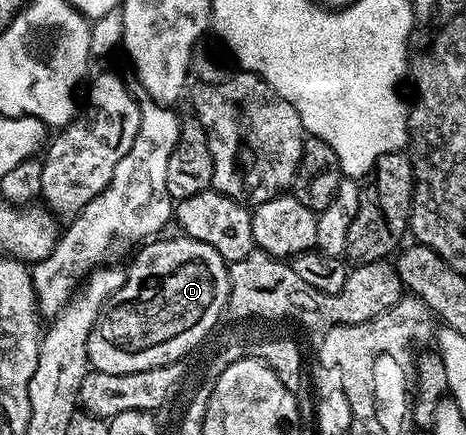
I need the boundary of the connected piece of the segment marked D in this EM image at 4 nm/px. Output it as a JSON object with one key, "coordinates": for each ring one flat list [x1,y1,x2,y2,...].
{"coordinates":[[157,237,141,245,144,247,137,252,128,270,128,279,105,297,98,320,88,337,88,364,91,369,125,374,158,368,159,364,176,358,176,355,183,354,184,350,192,346,208,330,216,312,226,302,229,263,225,262,222,255,210,248,210,244,202,244,193,238,164,237]]}

